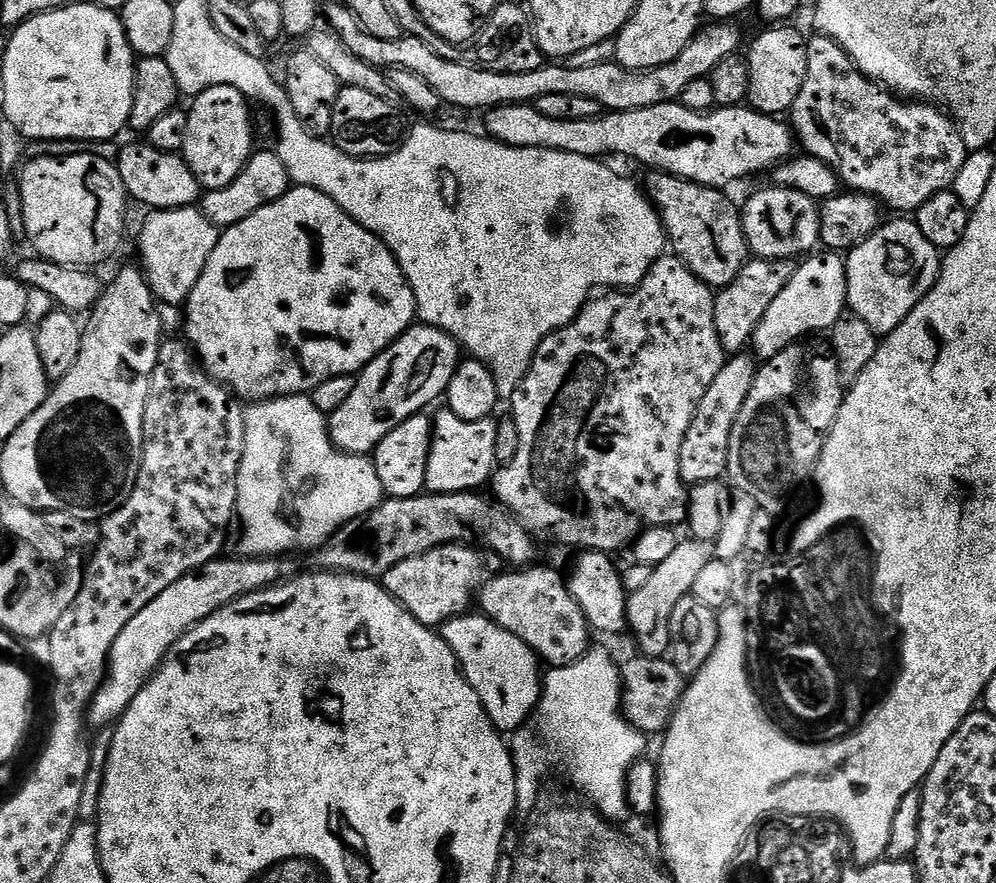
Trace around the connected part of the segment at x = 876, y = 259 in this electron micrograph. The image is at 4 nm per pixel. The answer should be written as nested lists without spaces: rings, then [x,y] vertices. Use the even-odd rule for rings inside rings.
[[[892,219],[881,224],[877,232],[870,234],[870,238],[866,238],[846,256],[848,265],[847,307],[854,314],[858,314],[858,318],[862,318],[862,322],[866,322],[866,326],[870,326],[870,330],[874,330],[876,335],[881,338],[893,332],[907,318],[910,310],[914,310],[914,306],[918,306],[918,302],[922,302],[922,298],[940,277],[942,263],[941,249],[926,242],[926,234],[922,234],[922,230],[918,230],[915,219]]]

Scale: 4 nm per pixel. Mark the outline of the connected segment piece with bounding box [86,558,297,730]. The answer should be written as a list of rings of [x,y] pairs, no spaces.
[[[217,558],[201,568],[187,572],[174,586],[166,586],[150,606],[138,610],[130,622],[118,634],[108,655],[108,671],[104,683],[94,694],[86,717],[93,729],[99,730],[115,725],[124,717],[124,712],[138,698],[138,694],[148,685],[152,675],[160,669],[160,663],[168,656],[168,651],[192,629],[195,624],[210,618],[222,606],[240,596],[269,588],[291,577],[297,571],[292,558]]]

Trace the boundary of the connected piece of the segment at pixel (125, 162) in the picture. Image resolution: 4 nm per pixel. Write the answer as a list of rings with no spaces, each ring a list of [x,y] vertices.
[[[148,143],[124,144],[121,147],[115,166],[120,172],[124,183],[124,191],[140,204],[145,204],[145,209],[159,210],[162,208],[190,208],[199,205],[202,200],[202,189],[198,178],[184,161],[183,155],[175,152],[154,150]]]

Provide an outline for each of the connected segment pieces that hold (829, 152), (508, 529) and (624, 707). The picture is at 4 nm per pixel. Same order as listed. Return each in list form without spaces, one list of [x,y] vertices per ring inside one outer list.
[[[812,34],[807,37],[808,53],[806,54],[806,82],[802,82],[802,90],[798,90],[798,98],[794,98],[794,106],[790,113],[790,127],[794,133],[795,139],[798,141],[805,153],[814,158],[818,158],[822,162],[826,162],[826,166],[830,166],[836,171],[836,177],[840,179],[841,185],[845,189],[854,192],[864,192],[867,196],[875,196],[885,209],[894,211],[896,214],[915,214],[922,206],[922,202],[926,202],[926,198],[934,198],[934,194],[949,191],[953,187],[958,172],[962,170],[963,163],[966,162],[970,146],[964,141],[965,133],[958,127],[955,120],[944,111],[943,108],[937,108],[936,105],[927,102],[905,102],[896,93],[888,91],[883,84],[878,84],[871,80],[868,76],[861,74],[856,69],[856,63],[846,54],[846,50],[842,50],[842,46],[838,42],[834,42],[829,36]]]
[[[479,491],[446,492],[443,494],[421,494],[410,498],[385,499],[369,516],[358,518],[346,526],[342,526],[332,535],[331,540],[324,545],[325,569],[333,572],[347,572],[350,576],[367,576],[369,578],[382,578],[398,562],[406,562],[406,558],[414,558],[418,554],[426,554],[431,548],[444,548],[448,544],[467,544],[479,546],[481,549],[489,548],[497,552],[504,560],[509,560],[512,566],[528,566],[533,563],[532,543],[534,537],[520,525],[520,521],[499,502],[487,500],[480,496]]]
[[[636,654],[633,660],[619,665],[620,711],[628,724],[645,734],[663,733],[684,697],[686,678],[666,658]]]

